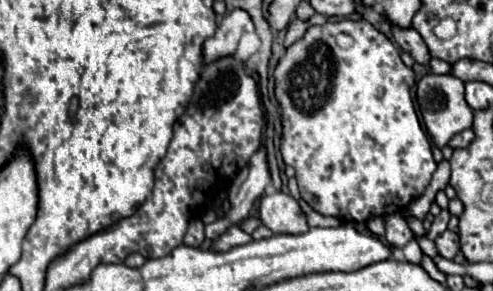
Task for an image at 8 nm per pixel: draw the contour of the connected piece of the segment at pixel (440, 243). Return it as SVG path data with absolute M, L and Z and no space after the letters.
M446 230L444 234L440 234L440 236L436 238L436 250L438 250L438 254L440 254L442 258L452 260L452 258L458 254L458 250L460 250L460 240L458 240L458 236L456 236L454 232Z

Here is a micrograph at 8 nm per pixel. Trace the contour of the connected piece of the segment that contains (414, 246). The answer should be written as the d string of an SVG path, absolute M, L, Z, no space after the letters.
M412 238L404 248L404 256L406 256L406 260L408 262L412 262L412 264L418 264L420 262L420 258L422 258L422 250L420 250L420 246L418 246L418 242Z

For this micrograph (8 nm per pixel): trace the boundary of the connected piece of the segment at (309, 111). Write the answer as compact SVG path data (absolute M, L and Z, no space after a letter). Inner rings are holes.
M344 20L344 22L328 22L322 26L310 26L304 34L302 40L298 40L296 44L292 44L286 54L280 58L278 66L276 66L276 98L282 104L282 160L286 166L292 166L296 170L296 180L300 186L300 196L320 214L324 216L336 216L342 220L354 220L354 222L366 222L372 216L388 216L394 214L396 210L406 208L414 198L418 198L424 188L428 186L434 170L436 170L436 162L432 158L432 146L430 140L426 136L426 132L422 130L414 104L412 104L412 96L410 96L410 74L412 74L412 86L414 86L414 72L410 72L410 68L402 62L400 58L400 50L382 34L378 32L372 24L368 24L366 20L360 22L352 22L352 20ZM338 34L348 34L354 38L354 44L350 48L340 48L336 44L336 36Z

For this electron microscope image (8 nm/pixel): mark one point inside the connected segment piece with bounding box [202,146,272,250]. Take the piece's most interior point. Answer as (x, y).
(250, 184)

